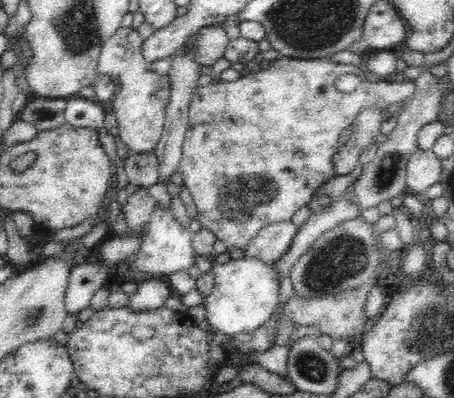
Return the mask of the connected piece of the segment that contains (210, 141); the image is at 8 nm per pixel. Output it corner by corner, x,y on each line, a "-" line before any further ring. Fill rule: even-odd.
279,56
270,63
267,69
250,72
250,74
241,76
235,81
212,81
208,85
197,86
194,93
192,93
192,97
190,97
188,129
182,144
182,157
177,171
182,174
183,185
186,186
196,204
196,219
200,221
201,227
212,231
217,239
225,243
228,251
233,251
246,248
246,245
250,243
253,237
258,235
258,231
263,227
273,223
290,221
297,209
304,207
312,200
318,188
322,187
328,179
335,177
332,162
334,154
338,153
341,146
338,139
340,139
342,132
346,131
344,129
353,124
358,112
362,111
363,107
366,106
378,106
380,110
384,111
388,104
410,99
413,96
415,90
414,80
406,79
402,82
388,82
386,79
381,79
378,82
370,82
365,75
366,72
360,70
357,66
332,63
329,58
297,59
-
347,73
354,73
354,75
360,77
360,83
352,92
343,94
336,88
336,80
340,75

